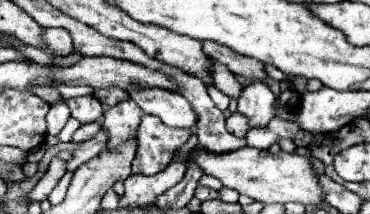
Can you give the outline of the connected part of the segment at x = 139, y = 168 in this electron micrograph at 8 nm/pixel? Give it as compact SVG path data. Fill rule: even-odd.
M143 114L139 126L139 148L135 154L135 174L157 174L167 168L171 150L189 140L191 132L163 126L159 118Z

